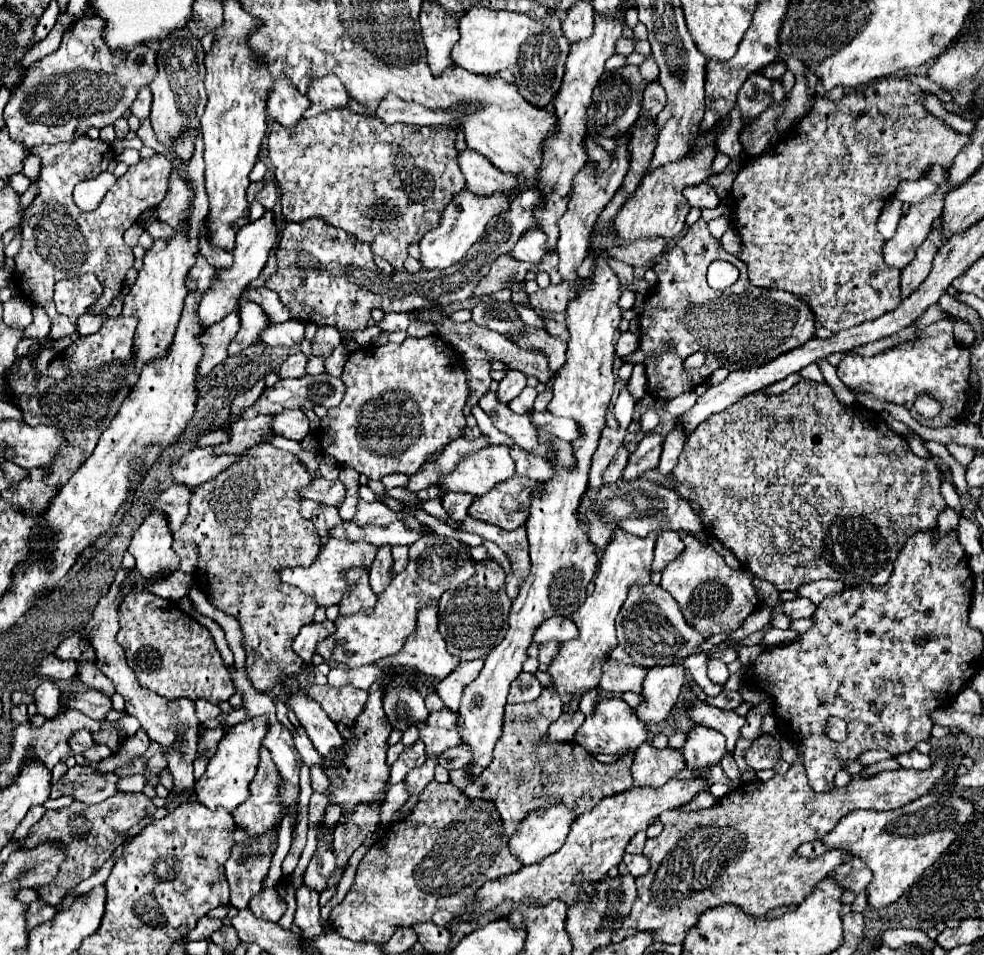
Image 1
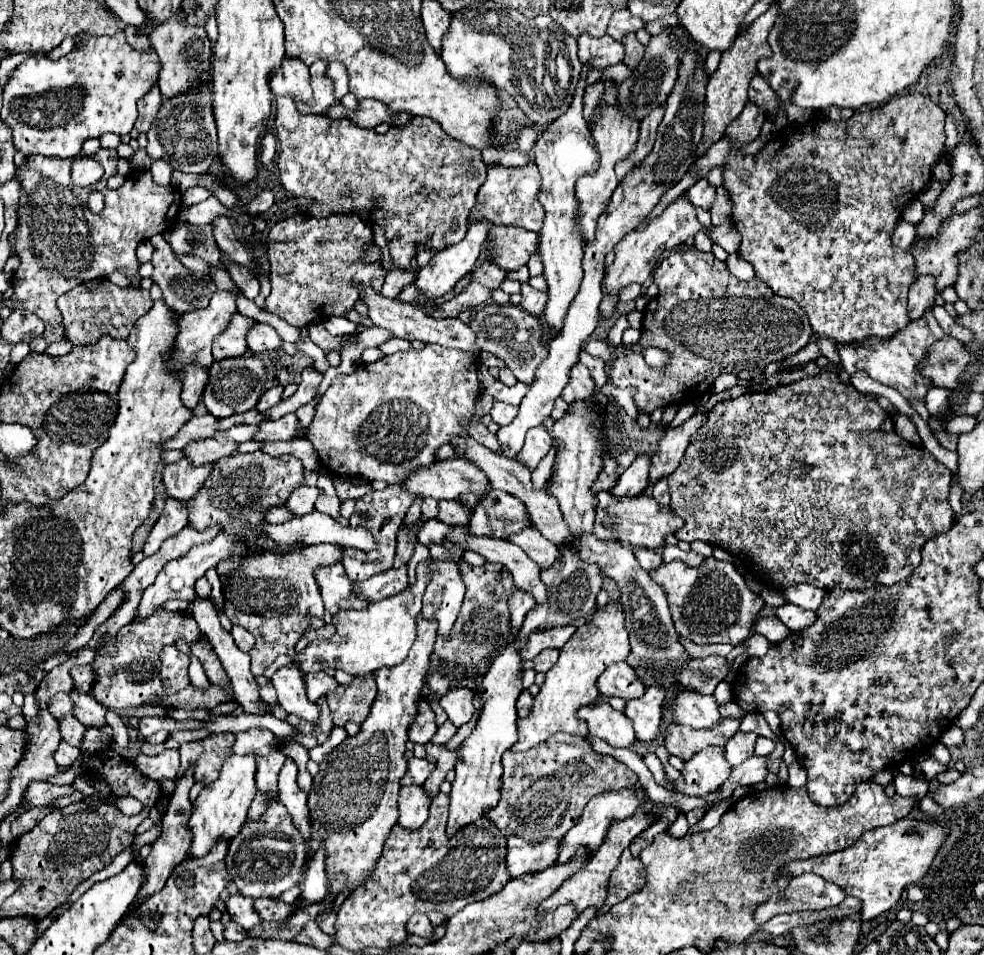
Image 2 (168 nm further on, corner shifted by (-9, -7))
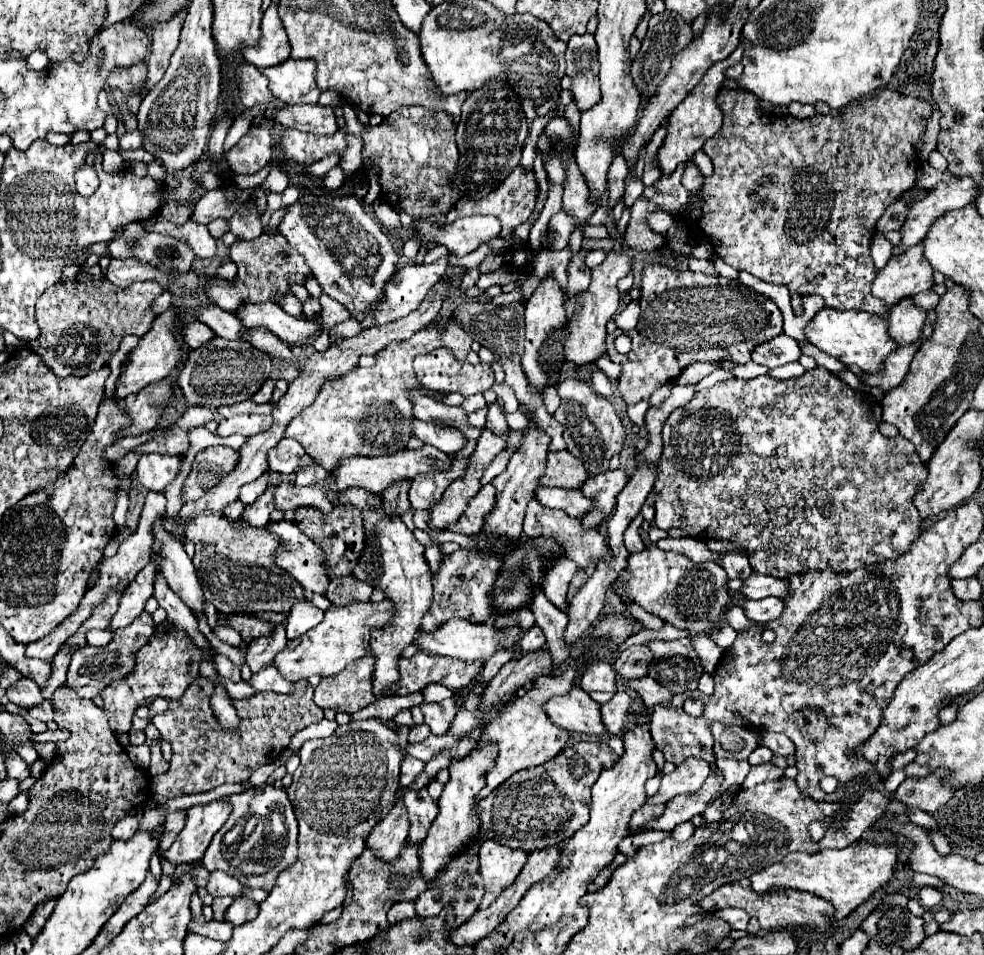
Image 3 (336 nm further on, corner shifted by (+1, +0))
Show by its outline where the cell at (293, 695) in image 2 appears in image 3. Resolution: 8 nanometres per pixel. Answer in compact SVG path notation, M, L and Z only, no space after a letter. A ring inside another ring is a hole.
M272 624L270 634L260 636L252 640L246 646L246 664L250 666L252 672L258 672L264 666L270 666L274 662L274 656L286 646L286 624Z

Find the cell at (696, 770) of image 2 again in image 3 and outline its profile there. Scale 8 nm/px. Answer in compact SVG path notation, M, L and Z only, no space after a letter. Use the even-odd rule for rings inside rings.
M688 758L686 762L678 764L674 772L662 778L660 790L648 798L648 804L666 804L678 794L692 794L704 784L708 774L710 774L710 766L704 760Z

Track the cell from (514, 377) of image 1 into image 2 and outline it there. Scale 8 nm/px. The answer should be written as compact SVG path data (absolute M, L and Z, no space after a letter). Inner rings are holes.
M494 401L494 407L492 407L492 411L490 411L492 421L498 423L498 425L508 425L508 423L512 423L512 419L516 417L516 413L518 413L518 407L516 407L516 405L506 405L506 403L502 403L502 401Z

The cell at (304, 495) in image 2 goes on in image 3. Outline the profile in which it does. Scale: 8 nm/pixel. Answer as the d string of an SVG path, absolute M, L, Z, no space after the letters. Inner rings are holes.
M268 486L266 492L254 504L246 506L246 510L242 512L242 520L246 524L256 526L256 528L264 528L270 522L270 512L274 510L272 492L274 492L274 486Z

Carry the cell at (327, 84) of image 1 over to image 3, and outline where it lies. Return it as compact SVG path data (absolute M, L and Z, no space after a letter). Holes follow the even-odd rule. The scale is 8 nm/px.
M286 60L284 64L262 68L270 80L270 92L284 104L318 104L320 90L314 82L314 60Z

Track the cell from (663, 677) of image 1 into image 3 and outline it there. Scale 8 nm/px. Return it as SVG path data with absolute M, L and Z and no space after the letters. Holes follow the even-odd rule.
M616 692L614 698L606 704L602 704L602 720L606 724L608 734L622 736L624 734L624 720L630 718L630 704L632 698L626 692Z

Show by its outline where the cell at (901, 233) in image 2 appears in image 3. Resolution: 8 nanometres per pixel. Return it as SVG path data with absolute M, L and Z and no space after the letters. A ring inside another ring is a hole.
M878 232L872 240L872 246L870 246L870 256L874 260L876 272L880 272L886 266L886 260L890 260L890 254L892 254L892 244Z

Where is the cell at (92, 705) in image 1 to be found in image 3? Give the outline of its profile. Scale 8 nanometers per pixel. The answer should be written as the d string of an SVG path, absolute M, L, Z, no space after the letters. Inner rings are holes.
M20 678L16 684L8 686L6 688L6 698L12 702L12 704L18 704L22 708L32 708L32 706L38 706L44 698L40 694L40 688L38 684L32 680L32 678Z

